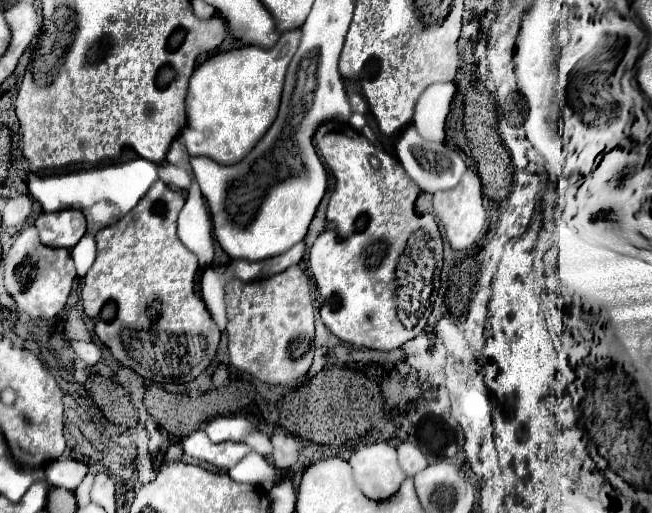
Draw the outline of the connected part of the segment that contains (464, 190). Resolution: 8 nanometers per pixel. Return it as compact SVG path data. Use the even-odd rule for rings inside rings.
M468 168L456 188L446 190L446 192L436 192L434 194L434 214L444 224L446 238L454 250L470 248L478 240L480 230L486 222L486 210L482 206L482 184L480 184L478 174Z

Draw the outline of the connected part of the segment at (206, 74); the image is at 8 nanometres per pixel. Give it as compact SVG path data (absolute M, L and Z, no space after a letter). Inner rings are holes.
M300 30L280 36L274 48L244 46L216 54L194 70L186 96L186 128L182 138L190 156L208 156L220 164L236 164L254 148L278 116L286 68L298 48Z

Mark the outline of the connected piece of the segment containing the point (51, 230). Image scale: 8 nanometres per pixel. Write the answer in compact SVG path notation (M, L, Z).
M80 210L42 212L34 224L40 232L42 244L50 248L74 248L86 234L86 218Z

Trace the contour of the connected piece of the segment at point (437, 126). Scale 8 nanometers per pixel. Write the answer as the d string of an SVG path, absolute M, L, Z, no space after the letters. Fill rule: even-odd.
M444 82L432 84L420 94L412 116L412 126L418 128L418 134L424 136L424 140L444 142L444 122L450 112L454 92L456 86L452 82Z

